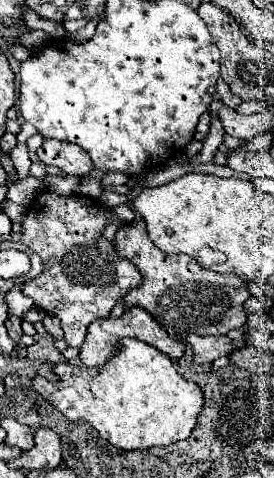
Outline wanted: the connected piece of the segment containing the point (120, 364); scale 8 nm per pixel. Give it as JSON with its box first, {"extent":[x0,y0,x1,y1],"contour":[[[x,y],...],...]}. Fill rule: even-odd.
{"extent":[33,338,205,452],"contour":[[[125,338],[105,366],[85,368],[55,364],[53,372],[61,380],[33,380],[33,388],[67,420],[89,422],[103,440],[127,452],[167,446],[187,438],[197,426],[197,416],[205,402],[201,386],[179,376],[173,360],[169,360],[161,350],[135,338]],[[117,380],[137,382],[121,386]]]}

